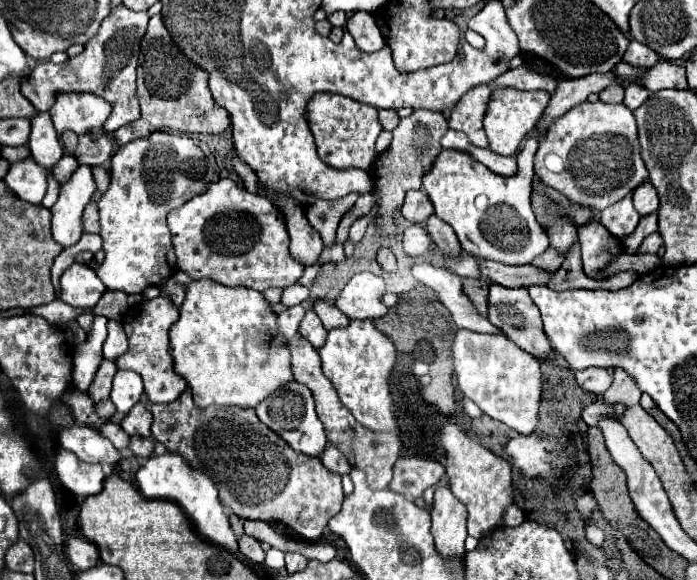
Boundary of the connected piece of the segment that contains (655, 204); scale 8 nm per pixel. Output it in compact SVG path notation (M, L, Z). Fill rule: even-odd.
M643 181L635 191L633 191L633 207L639 215L649 215L659 209L659 199L657 199L657 189L649 183Z

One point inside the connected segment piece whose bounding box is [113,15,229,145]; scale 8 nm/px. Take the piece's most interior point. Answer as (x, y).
(174, 93)

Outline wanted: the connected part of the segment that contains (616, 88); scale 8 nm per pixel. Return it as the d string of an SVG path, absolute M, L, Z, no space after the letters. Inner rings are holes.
M613 83L599 93L599 99L604 103L621 103L624 99L624 88L619 83Z

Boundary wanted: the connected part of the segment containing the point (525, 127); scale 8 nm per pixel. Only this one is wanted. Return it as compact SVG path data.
M515 87L495 89L489 97L485 121L483 121L487 139L489 139L489 149L495 151L497 155L505 155L505 157L515 155L521 141L525 139L527 131L535 125L535 121L541 117L543 109L547 107L549 97L551 95L547 91L521 91L521 89L515 89Z

